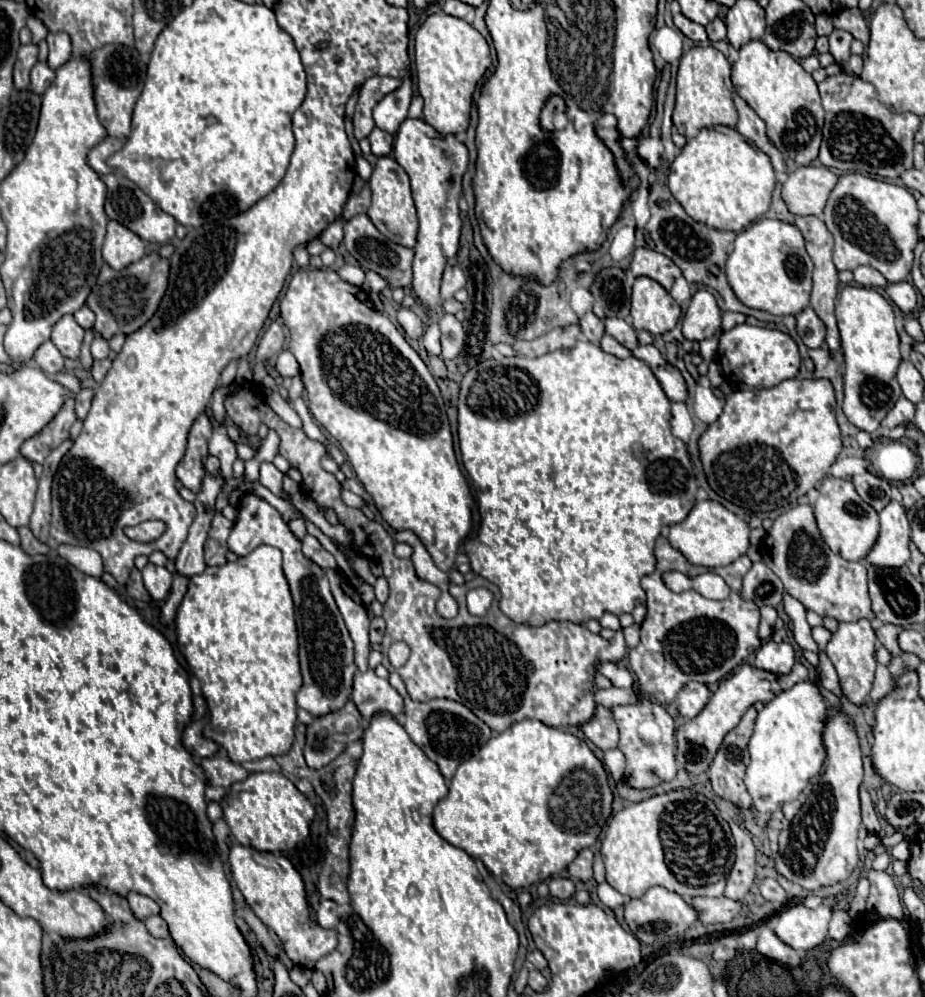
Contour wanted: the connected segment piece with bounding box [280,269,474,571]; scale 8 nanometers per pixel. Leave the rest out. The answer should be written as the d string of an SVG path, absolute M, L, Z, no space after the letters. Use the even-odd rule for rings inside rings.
M300 269L300 271L296 271L290 285L288 285L286 295L280 301L280 313L282 313L284 325L288 325L288 351L296 357L296 361L300 365L300 375L302 375L302 381L304 381L304 389L308 393L308 409L310 409L310 413L322 425L322 429L338 441L342 453L346 455L348 463L356 471L356 477L362 481L364 489L376 501L376 507L378 507L380 515L384 517L384 521L396 531L400 531L400 529L414 531L420 537L420 541L424 543L424 547L428 549L428 553L432 555L436 567L442 569L442 571L450 571L454 567L454 557L456 557L458 545L468 535L468 531L472 527L474 499L472 499L468 481L464 479L464 475L462 475L462 471L460 471L460 467L456 463L456 455L454 455L454 447L452 447L452 433L450 433L450 425L448 425L448 417L446 417L444 399L442 399L440 389L438 389L434 377L430 375L428 367L424 365L420 355L406 343L404 335L390 323L390 319L386 315L382 315L374 307L370 297L360 287L354 287L354 285L342 281L334 271L322 271L322 269Z

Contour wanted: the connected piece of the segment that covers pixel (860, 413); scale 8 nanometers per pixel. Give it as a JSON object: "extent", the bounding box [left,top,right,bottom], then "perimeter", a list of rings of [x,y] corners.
{"extent":[835,285,902,433],"perimeter":[[[846,285],[836,298],[835,316],[838,329],[840,329],[840,337],[842,337],[844,367],[846,367],[844,369],[844,395],[846,397],[844,397],[842,409],[850,423],[854,423],[862,431],[872,433],[878,429],[886,411],[890,411],[890,407],[894,407],[894,403],[902,395],[900,385],[896,381],[896,367],[902,357],[900,357],[900,339],[898,339],[896,327],[894,327],[892,305],[874,289]]]}

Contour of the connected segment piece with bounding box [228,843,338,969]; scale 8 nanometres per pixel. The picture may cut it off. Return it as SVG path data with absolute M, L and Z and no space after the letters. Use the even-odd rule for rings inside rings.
M236 843L230 847L228 863L230 863L232 879L242 891L246 903L260 917L260 921L264 921L272 931L278 933L278 937L284 941L284 949L288 957L292 959L292 963L314 969L314 963L322 955L328 955L330 951L334 951L338 943L336 931L322 929L316 923L310 923L304 883L298 871L294 869L294 865L286 857L274 855L274 853L262 853L252 847L244 847Z

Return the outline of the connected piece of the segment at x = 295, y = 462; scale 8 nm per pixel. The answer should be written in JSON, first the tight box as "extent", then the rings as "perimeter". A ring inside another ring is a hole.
{"extent":[224,383,628,733],"perimeter":[[[246,383],[238,393],[228,395],[224,407],[228,417],[248,435],[256,435],[260,423],[276,429],[280,435],[278,453],[304,475],[304,493],[312,497],[320,507],[332,507],[338,513],[340,521],[354,533],[354,549],[382,565],[384,577],[390,585],[390,597],[384,603],[386,633],[380,649],[384,657],[382,665],[388,671],[402,675],[408,695],[414,701],[430,701],[436,697],[454,699],[474,711],[474,715],[478,715],[496,733],[502,733],[524,719],[538,719],[550,727],[576,727],[586,723],[594,715],[596,703],[592,691],[596,689],[596,685],[592,679],[596,673],[596,663],[616,663],[626,655],[628,647],[624,643],[622,629],[616,631],[614,639],[606,640],[600,634],[588,631],[584,625],[570,621],[552,621],[544,627],[526,627],[514,623],[498,609],[498,587],[484,577],[476,577],[464,587],[450,585],[450,595],[458,601],[460,611],[454,619],[442,619],[434,609],[440,597],[440,589],[420,579],[414,571],[412,561],[398,559],[394,555],[392,537],[382,525],[368,521],[360,509],[352,509],[342,503],[340,483],[320,465],[326,453],[322,443],[308,439],[304,429],[294,429],[284,423],[264,403],[262,395],[256,393],[250,383]],[[474,587],[486,587],[494,595],[492,609],[488,609],[488,613],[482,617],[470,615],[466,609],[466,591]],[[400,639],[408,643],[412,655],[406,665],[394,669],[388,661],[386,651],[390,643]]]}

